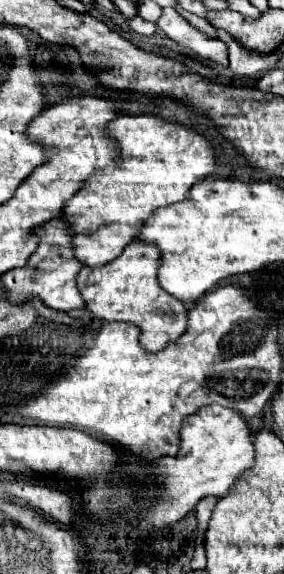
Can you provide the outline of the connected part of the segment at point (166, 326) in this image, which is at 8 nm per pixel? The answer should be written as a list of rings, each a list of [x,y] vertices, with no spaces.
[[[133,240],[113,262],[95,268],[85,266],[77,276],[79,290],[89,310],[107,322],[119,320],[137,324],[141,328],[141,344],[149,352],[167,348],[175,342],[175,338],[183,336],[183,330],[187,330],[189,306],[159,286],[159,258],[161,252],[157,246],[147,246],[145,242]]]

